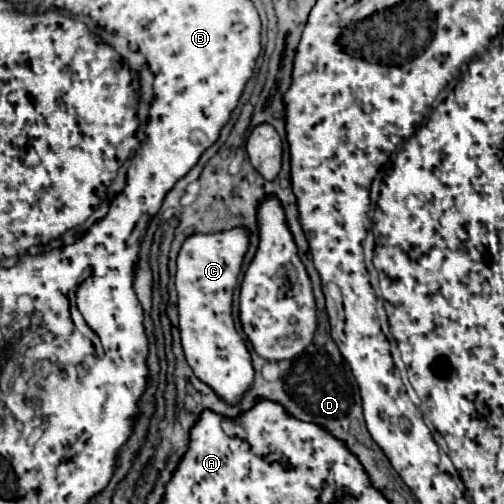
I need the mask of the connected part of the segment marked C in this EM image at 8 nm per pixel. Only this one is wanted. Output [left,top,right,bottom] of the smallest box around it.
[175,227,253,405]

